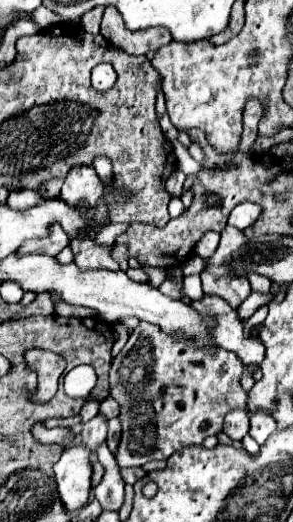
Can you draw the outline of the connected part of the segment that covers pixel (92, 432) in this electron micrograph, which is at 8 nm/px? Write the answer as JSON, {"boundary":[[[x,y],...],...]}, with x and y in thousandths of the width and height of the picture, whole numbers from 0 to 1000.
{"boundary":[[[328,795],[328,799],[307,803],[300,810],[287,810],[287,818],[280,818],[266,841],[280,845],[280,852],[294,852],[294,856],[307,860],[307,868],[314,868],[314,875],[321,875],[334,852],[341,852],[348,845],[362,845],[362,803],[341,799],[341,795]]]}

